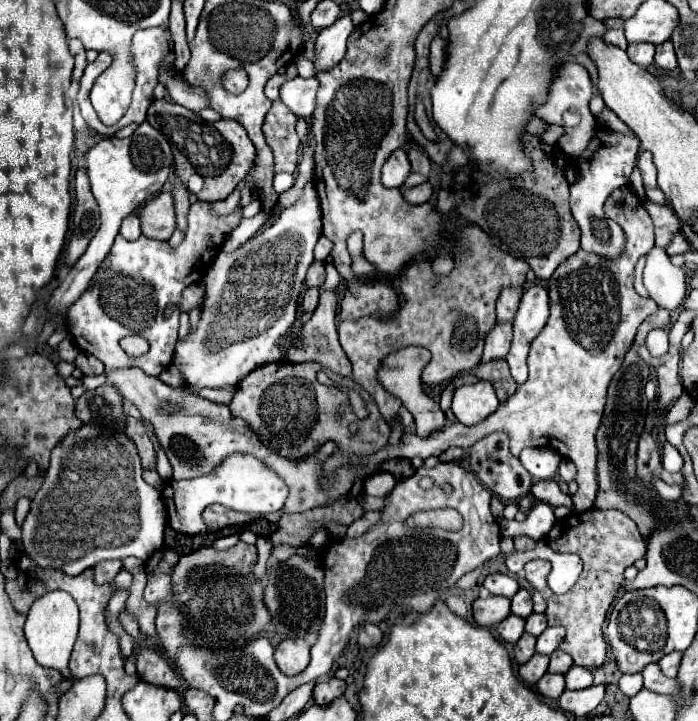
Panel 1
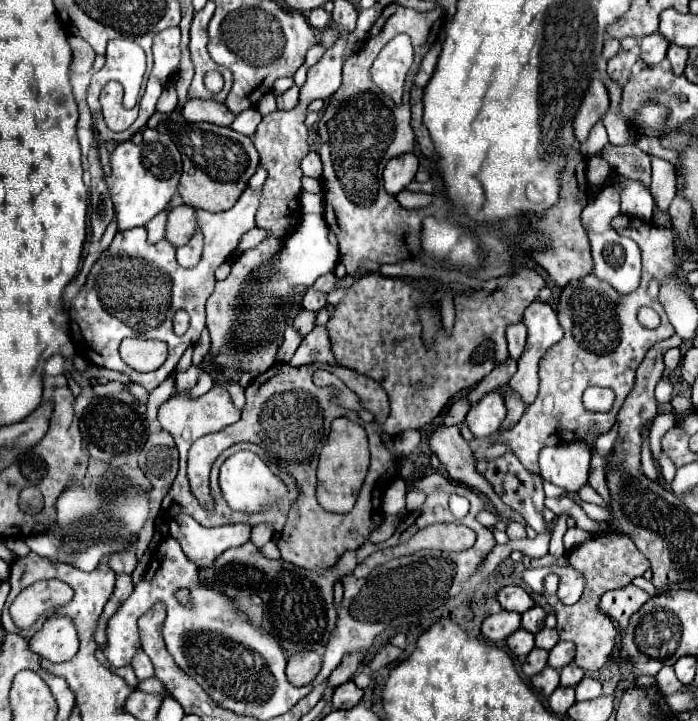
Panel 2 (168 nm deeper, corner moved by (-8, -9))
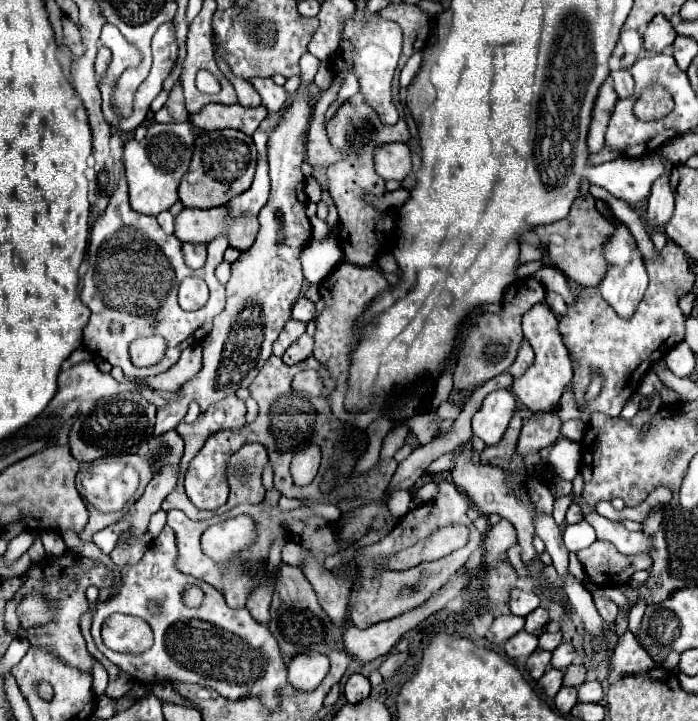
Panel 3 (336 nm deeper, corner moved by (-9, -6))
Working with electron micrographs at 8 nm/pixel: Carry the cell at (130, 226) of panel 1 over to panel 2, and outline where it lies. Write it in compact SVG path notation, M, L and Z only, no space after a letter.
M163 210L159 216L155 216L145 228L149 232L149 242L159 242L165 236L165 222L167 222L167 212Z

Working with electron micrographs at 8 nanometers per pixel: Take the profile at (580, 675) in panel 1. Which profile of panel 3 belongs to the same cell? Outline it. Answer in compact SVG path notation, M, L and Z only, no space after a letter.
M588 679L578 687L578 701L582 703L598 703L602 701L602 685L598 679Z

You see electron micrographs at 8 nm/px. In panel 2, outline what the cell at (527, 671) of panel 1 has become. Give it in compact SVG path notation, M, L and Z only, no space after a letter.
M547 666L543 672L535 674L535 678L531 678L531 684L541 696L549 698L555 692L555 688L559 686L559 670Z

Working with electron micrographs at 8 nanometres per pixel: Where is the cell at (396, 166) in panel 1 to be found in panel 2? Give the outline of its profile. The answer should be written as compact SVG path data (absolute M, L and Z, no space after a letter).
M409 152L409 154L391 158L383 170L385 190L395 196L415 178L415 174L417 174L417 156L415 154Z

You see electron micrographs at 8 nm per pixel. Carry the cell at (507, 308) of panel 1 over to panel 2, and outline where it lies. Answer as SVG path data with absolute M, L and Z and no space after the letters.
M523 322L513 324L507 328L507 340L509 340L509 354L513 360L519 360L527 342L527 328Z

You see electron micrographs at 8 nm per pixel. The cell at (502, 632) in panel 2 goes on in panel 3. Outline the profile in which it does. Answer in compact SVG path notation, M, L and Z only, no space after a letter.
M500 615L500 617L494 619L492 627L488 629L486 639L492 641L494 645L500 645L506 639L510 639L512 635L516 635L522 627L524 627L524 617L518 617L518 615Z

